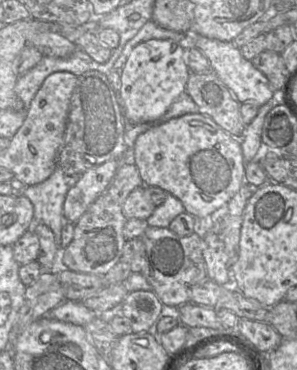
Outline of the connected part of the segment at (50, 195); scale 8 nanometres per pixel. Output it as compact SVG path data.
M58 166L42 183L27 186L24 192L34 206L34 223L48 226L54 233L56 244L61 248L61 233L67 222L63 215L66 194L80 175L67 175Z

